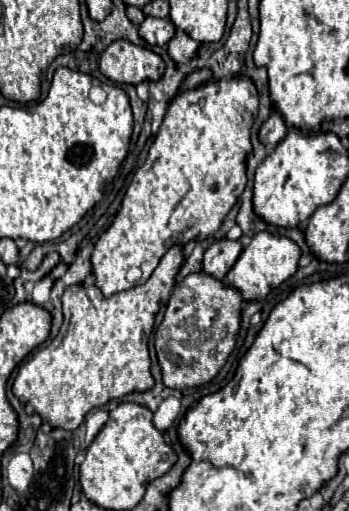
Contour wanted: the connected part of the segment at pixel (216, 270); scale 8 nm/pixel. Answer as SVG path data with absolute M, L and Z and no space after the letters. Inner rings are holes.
M227 237L215 239L209 245L209 249L205 251L203 271L217 277L217 279L223 279L227 275L227 271L233 267L233 263L237 261L241 249L243 249L243 245L239 239L237 241L227 239Z

